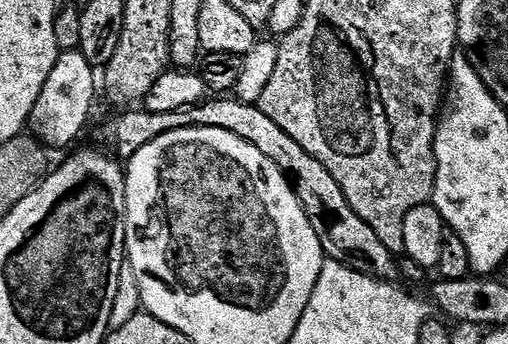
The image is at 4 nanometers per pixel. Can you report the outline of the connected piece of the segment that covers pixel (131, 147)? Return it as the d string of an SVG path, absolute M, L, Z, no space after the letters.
M220 96L207 99L197 106L180 108L177 112L151 113L143 108L132 108L127 112L120 112L117 118L110 119L101 128L100 138L109 146L107 149L117 159L127 160L135 156L138 148L150 144L150 140L168 131L186 127L222 128L223 131L232 132L239 139L254 145L258 148L258 152L273 160L275 166L293 180L293 189L310 220L311 227L314 228L315 235L318 236L319 243L322 244L327 259L384 281L393 281L399 277L399 265L395 253L386 248L386 244L378 239L374 230L354 212L334 176L326 171L318 160L310 156L296 140L287 136L270 116L266 116L260 110L259 105Z

